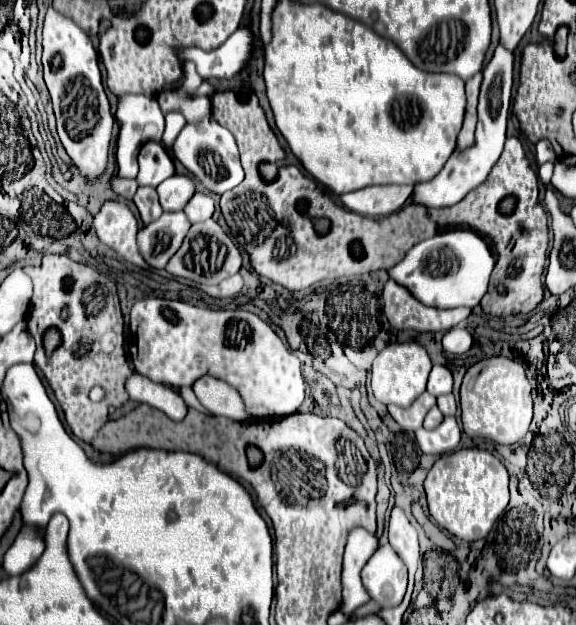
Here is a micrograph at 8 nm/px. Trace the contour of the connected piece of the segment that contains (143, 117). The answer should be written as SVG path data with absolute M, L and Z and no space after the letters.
M127 94L119 98L117 106L117 120L121 122L121 132L117 138L117 174L119 178L135 178L137 176L137 152L141 142L147 140L161 140L165 130L165 114L159 108L157 98L149 98L143 94Z

